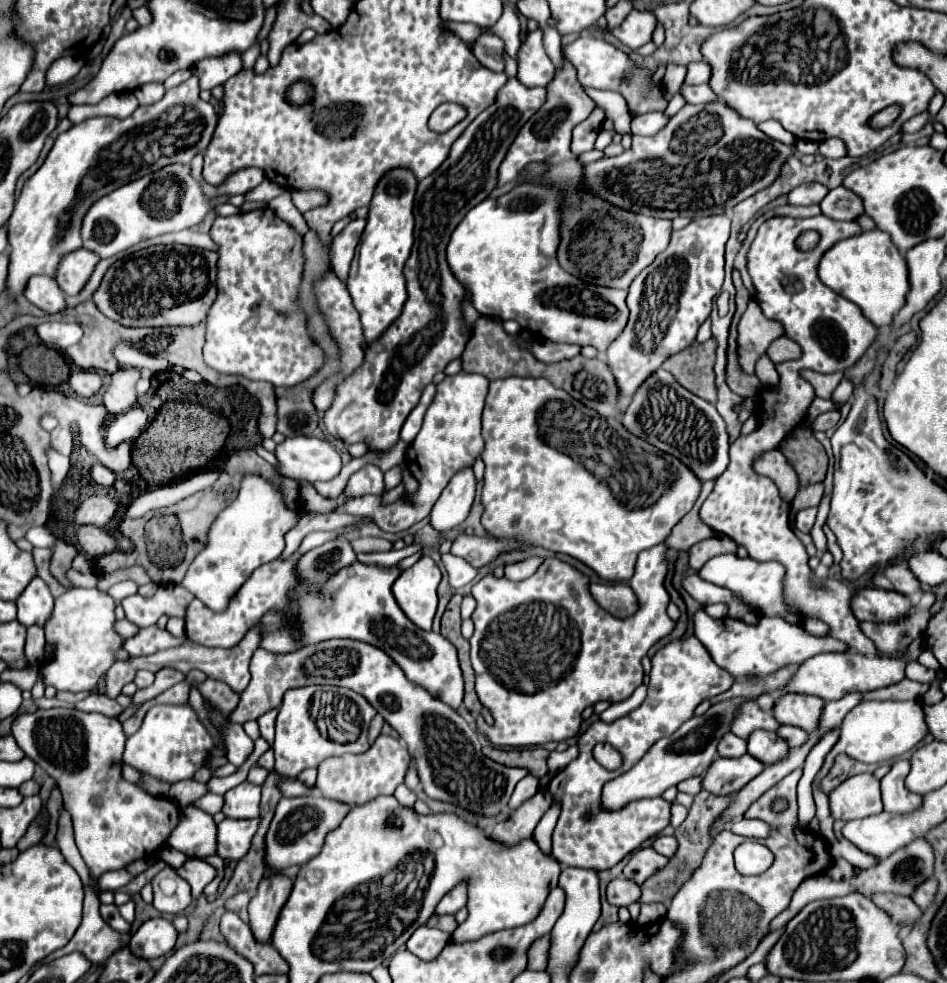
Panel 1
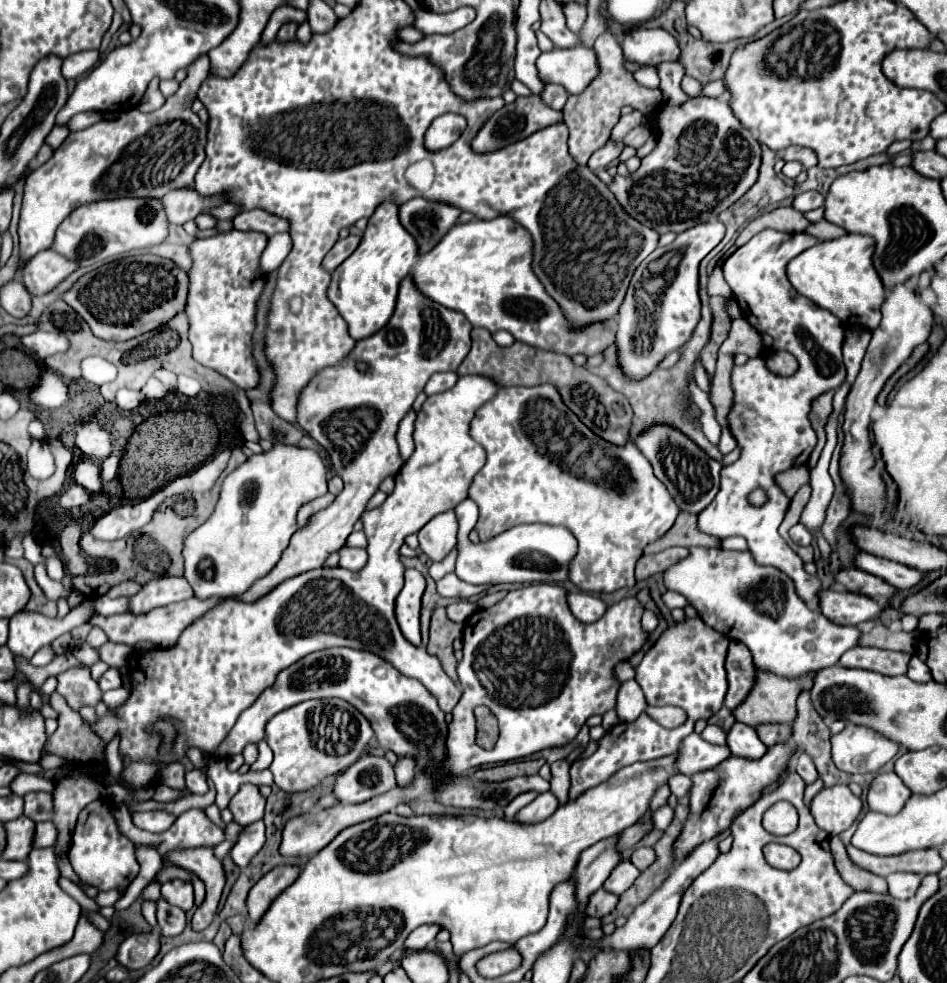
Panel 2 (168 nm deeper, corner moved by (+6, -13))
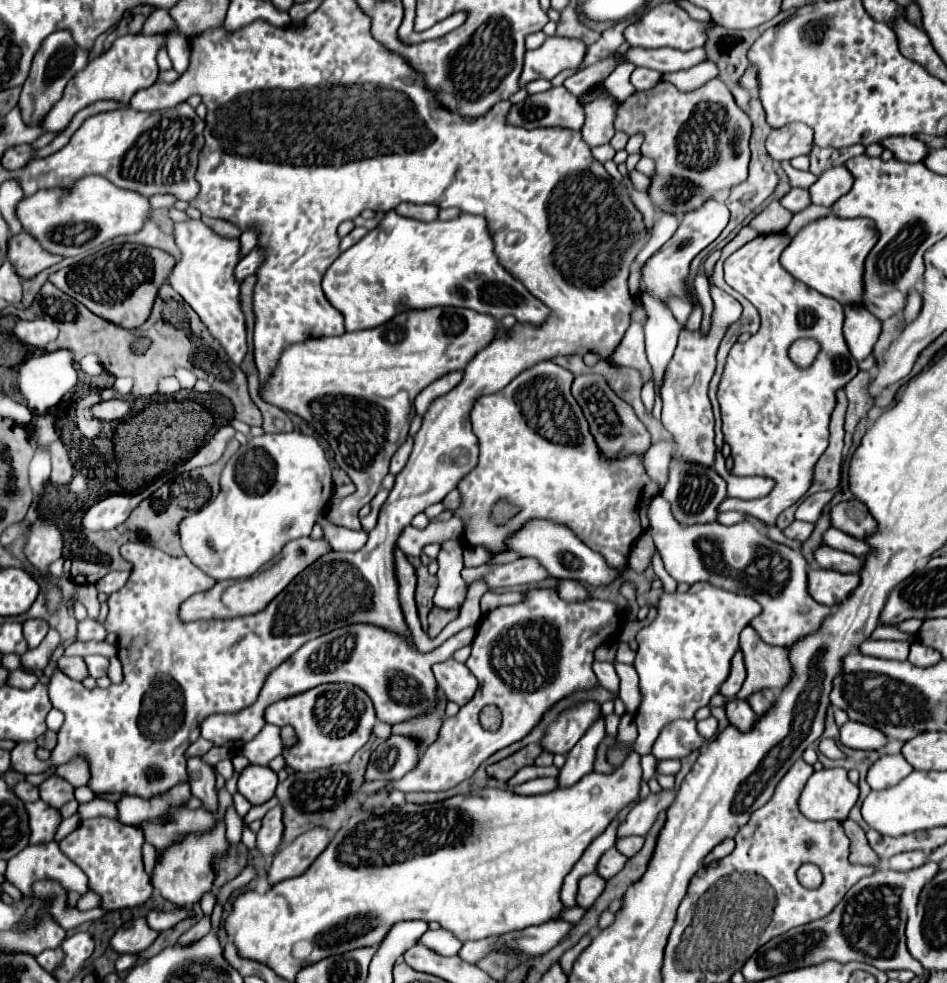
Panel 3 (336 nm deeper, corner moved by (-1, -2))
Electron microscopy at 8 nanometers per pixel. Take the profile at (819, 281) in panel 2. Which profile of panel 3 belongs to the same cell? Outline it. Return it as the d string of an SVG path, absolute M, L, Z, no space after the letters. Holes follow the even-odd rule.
M834 213L804 225L782 251L782 267L804 285L836 299L842 305L862 301L864 259L878 241L878 231L870 219L840 219Z

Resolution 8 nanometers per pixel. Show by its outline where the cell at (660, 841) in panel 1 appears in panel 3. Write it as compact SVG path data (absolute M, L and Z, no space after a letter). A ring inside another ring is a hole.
M618 837L616 839L616 849L626 855L626 857L632 857L634 853L638 853L638 849L642 849L644 845L644 837Z

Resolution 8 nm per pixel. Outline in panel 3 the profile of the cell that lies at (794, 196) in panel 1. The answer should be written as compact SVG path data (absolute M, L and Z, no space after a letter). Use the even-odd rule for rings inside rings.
M844 165L828 169L810 187L810 201L814 205L830 209L844 193L848 193L850 187L852 187L852 175Z

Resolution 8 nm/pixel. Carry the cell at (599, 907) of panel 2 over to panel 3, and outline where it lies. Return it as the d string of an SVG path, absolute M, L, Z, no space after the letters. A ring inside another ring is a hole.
M590 873L590 875L582 877L582 879L578 881L576 905L588 909L588 907L596 901L596 897L604 891L604 885L606 885L606 881L604 881L602 877L598 877L598 873Z

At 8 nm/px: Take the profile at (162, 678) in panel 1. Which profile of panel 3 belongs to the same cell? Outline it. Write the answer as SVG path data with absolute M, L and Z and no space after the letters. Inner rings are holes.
M212 747L205 755L202 756L203 761L215 766L219 761L230 757L230 750L226 747Z

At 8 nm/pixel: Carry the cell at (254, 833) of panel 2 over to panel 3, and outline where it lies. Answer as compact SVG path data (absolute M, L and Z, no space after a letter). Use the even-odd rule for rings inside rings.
M282 805L270 809L262 819L262 829L258 831L258 849L264 855L276 855L282 843Z

